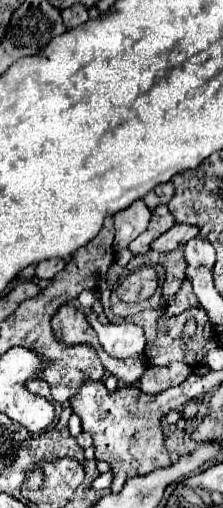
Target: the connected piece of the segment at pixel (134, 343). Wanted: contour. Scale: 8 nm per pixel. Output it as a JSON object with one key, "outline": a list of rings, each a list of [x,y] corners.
{"outline":[[[92,311],[88,313],[88,323],[92,325],[92,329],[98,335],[100,345],[104,347],[104,351],[116,359],[126,359],[132,355],[144,355],[144,345],[146,345],[146,337],[142,327],[134,325],[134,323],[100,323],[98,315]]]}

